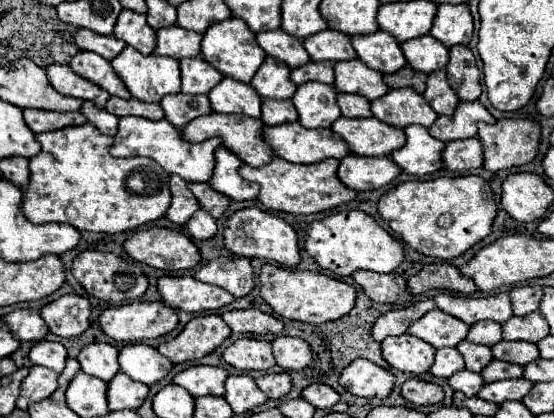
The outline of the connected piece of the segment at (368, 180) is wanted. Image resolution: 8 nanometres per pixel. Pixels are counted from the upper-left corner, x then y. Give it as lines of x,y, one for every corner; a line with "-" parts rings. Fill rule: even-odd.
348,155
340,161
338,177
346,187
356,191
370,191
388,185
402,169
390,157
360,157

